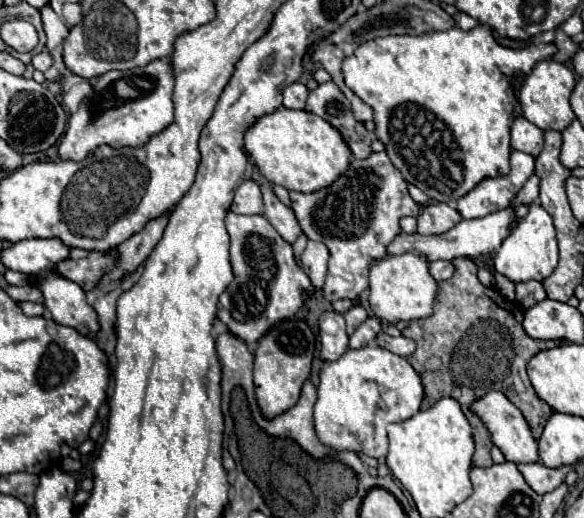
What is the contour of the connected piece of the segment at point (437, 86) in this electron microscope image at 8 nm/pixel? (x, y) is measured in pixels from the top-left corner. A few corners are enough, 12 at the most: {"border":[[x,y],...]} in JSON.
{"border":[[482,24],[360,44],[346,86],[408,184],[510,170],[518,88],[554,44]]}

